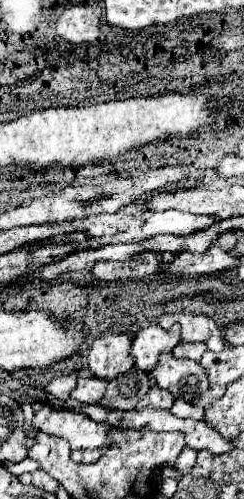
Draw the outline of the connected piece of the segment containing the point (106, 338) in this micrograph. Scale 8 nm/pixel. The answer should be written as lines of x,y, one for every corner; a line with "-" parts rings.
108,331
98,335
88,351
90,373
110,381
116,375
128,371
134,365
130,347
132,347
132,339
126,333

